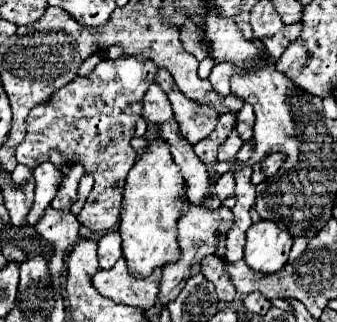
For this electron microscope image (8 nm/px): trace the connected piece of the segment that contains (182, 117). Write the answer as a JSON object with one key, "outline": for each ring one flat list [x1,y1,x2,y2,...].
{"outline":[[158,70,156,82,162,86,162,90,168,94,168,100,172,102,174,120,180,124,182,136,188,138,190,144,196,144,198,140,206,138,218,124,220,114,212,112,206,104,196,104,194,100,188,100,178,88,168,70]]}

